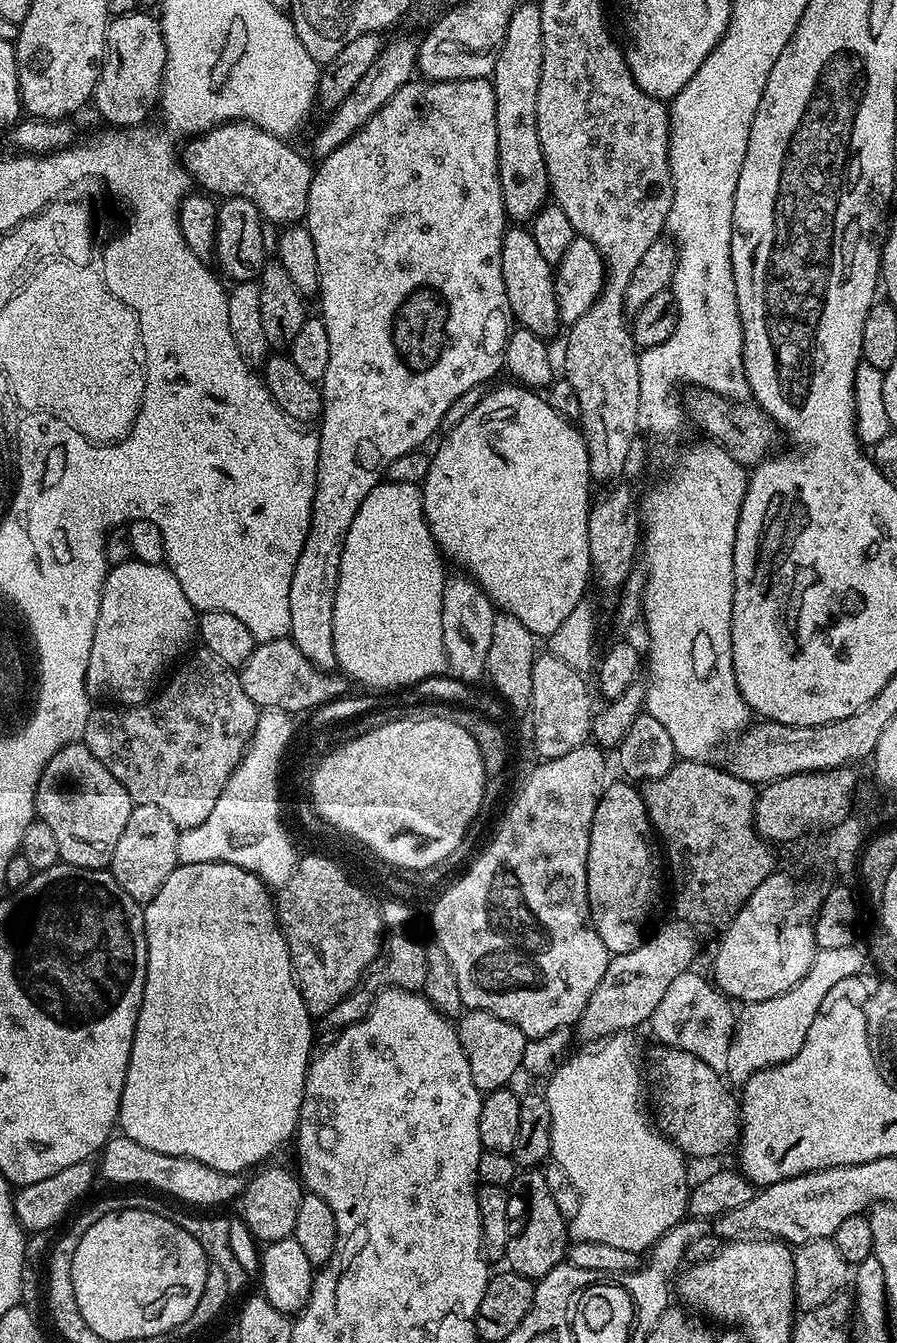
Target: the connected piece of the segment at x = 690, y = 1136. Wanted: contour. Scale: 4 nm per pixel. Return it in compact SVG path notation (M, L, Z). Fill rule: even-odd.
M660 1046L657 1047L657 1049L656 1065L654 1065L652 1068L652 1076L650 1072L651 1083L652 1080L654 1083L656 1083L656 1112L654 1108L654 1123L656 1127L659 1128L660 1131L663 1132L664 1135L667 1136L668 1139L671 1140L681 1152L684 1153L685 1157L692 1158L692 1156L697 1156L698 1159L704 1160L707 1158L707 1156L722 1155L723 1152L731 1146L731 1144L733 1147L733 1145L735 1145L740 1138L740 1126L742 1123L740 1119L740 1105L737 1097L734 1095L734 1092L732 1096L732 1092L730 1090L732 1088L726 1083L725 1077L721 1075L721 1073L710 1070L710 1066L706 1066L706 1062L702 1062L700 1058L694 1058L694 1054L690 1054L686 1050L678 1050L677 1048L670 1048L667 1046Z

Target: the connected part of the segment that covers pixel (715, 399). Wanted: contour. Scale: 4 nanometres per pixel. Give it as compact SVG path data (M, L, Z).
M692 390L688 401L683 401L682 407L689 421L693 420L715 443L726 449L738 463L745 466L755 466L761 460L769 459L772 443L778 437L776 424L763 410L752 402L733 402L726 396L716 392Z

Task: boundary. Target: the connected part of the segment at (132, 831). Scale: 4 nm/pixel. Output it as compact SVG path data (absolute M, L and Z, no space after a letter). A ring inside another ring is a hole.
M137 804L130 818L126 818L126 830L114 846L114 858L110 865L112 877L142 906L146 906L162 890L162 882L178 866L178 838L181 829L174 826L171 818L153 804Z

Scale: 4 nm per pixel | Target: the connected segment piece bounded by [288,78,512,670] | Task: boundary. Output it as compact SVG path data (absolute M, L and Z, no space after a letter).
M416 78L403 84L392 95L390 102L382 106L382 110L369 118L349 140L342 142L342 146L338 146L334 154L323 157L315 165L308 195L306 227L310 238L314 238L314 250L318 253L318 316L326 326L326 338L330 338L330 362L326 362L326 374L322 381L323 413L318 424L320 449L316 459L316 497L312 500L312 527L306 534L306 542L298 554L298 562L294 566L290 582L288 631L293 643L313 666L332 670L337 667L334 654L334 602L342 566L342 550L346 534L362 502L368 497L370 490L377 488L387 477L388 467L390 462L394 462L394 458L423 449L424 443L440 432L442 414L446 413L453 402L462 398L466 390L487 385L487 380L504 368L504 347L508 341L512 311L506 298L506 282L502 282L502 238L506 231L506 213L500 185L498 118L491 79L425 82Z

